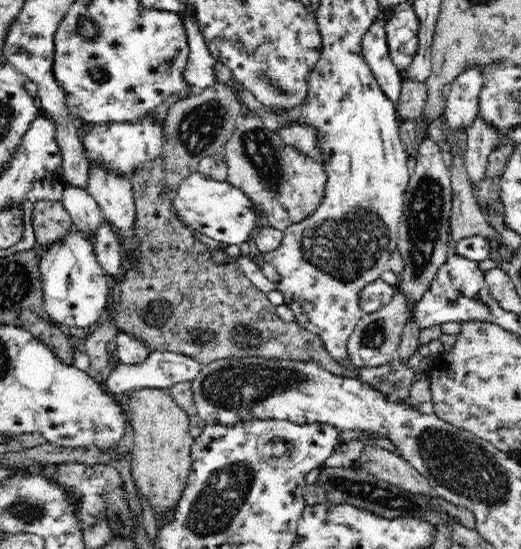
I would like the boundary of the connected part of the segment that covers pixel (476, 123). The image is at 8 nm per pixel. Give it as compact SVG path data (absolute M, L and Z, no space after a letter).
M479 113L466 130L466 134L465 169L475 191L475 187L481 185L481 181L486 178L488 157L498 145L498 135L489 122L482 121Z

